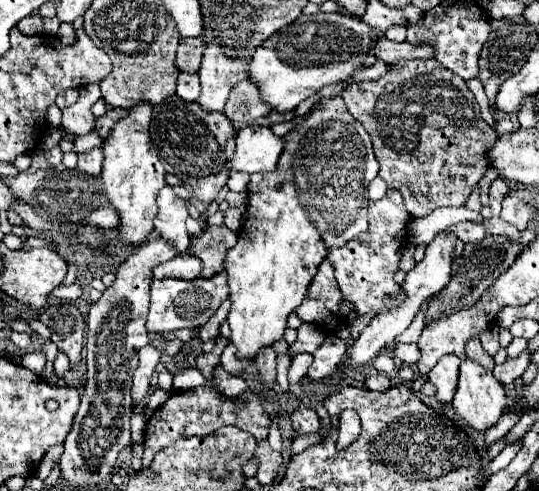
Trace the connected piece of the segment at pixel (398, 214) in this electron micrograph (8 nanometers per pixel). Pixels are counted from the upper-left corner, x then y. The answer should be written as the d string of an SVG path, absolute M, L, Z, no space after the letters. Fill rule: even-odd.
M387 191L387 195L375 203L369 205L369 229L361 233L357 239L349 241L345 247L331 249L327 259L335 265L335 277L339 283L339 289L347 301L351 301L359 315L367 311L389 311L395 309L403 297L399 285L393 281L393 275L397 271L397 263L401 259L401 247L403 239L407 235L407 223L409 213L405 209L403 197L399 191Z

